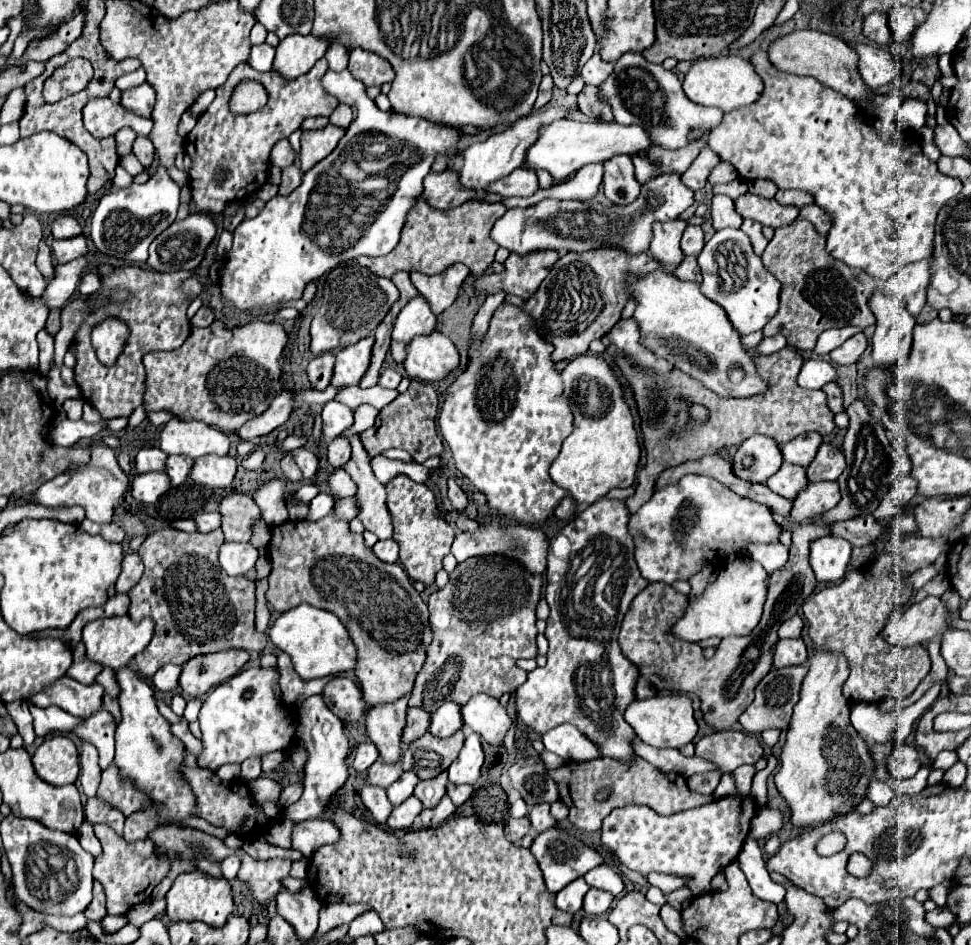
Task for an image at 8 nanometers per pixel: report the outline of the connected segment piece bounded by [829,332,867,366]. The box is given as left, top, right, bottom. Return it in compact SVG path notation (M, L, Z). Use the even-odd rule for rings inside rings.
M859 332L853 338L845 340L843 346L841 348L835 348L829 356L831 356L831 360L835 364L841 364L841 366L855 364L861 358L861 354L865 352L865 348L867 348L867 338L865 338L863 332Z

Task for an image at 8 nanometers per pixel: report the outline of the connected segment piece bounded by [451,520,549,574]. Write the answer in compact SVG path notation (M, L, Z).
M497 520L497 532L491 526L483 526L477 534L457 534L451 546L451 554L457 558L457 562L463 562L471 556L485 556L485 554L503 554L517 558L523 566L529 566L531 570L537 570L539 574L545 572L545 554L547 554L547 538L541 530L521 524L503 524Z

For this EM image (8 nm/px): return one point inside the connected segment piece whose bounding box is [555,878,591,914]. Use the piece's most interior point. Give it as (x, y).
(570, 899)

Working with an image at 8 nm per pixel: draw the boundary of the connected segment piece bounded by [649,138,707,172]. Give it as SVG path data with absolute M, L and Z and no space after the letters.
M705 138L693 140L689 146L681 148L681 150L665 150L661 146L651 146L649 148L649 160L653 162L661 162L663 172L685 172L689 168L689 164L697 158L697 154L701 152L701 148L707 146Z

